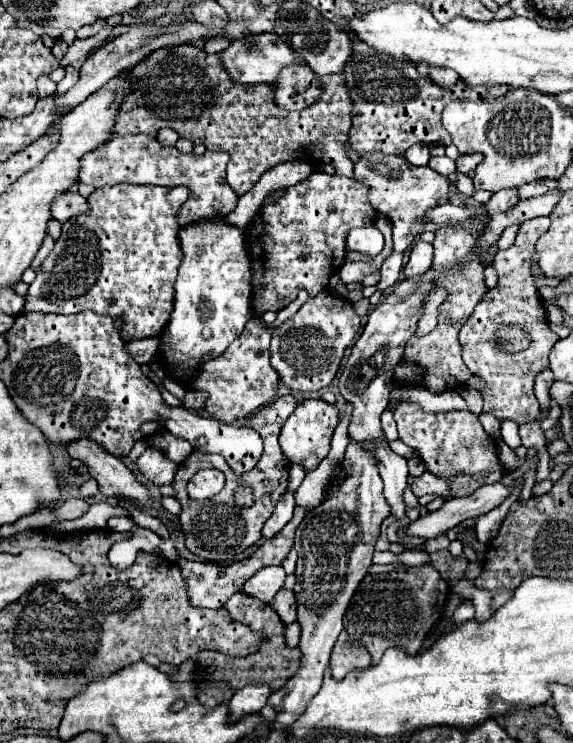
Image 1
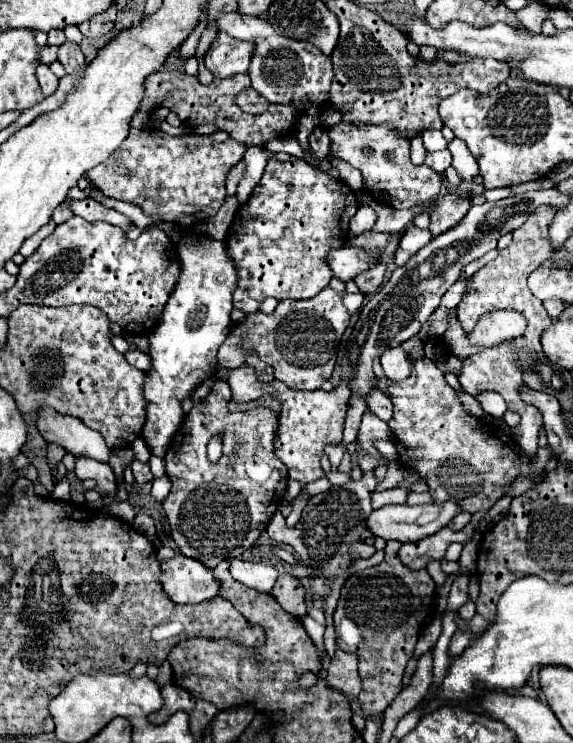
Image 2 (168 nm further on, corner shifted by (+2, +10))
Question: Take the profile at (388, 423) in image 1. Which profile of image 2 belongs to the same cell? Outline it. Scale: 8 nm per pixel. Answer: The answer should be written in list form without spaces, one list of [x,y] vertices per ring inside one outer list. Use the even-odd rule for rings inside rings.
[[[372,389],[366,399],[368,399],[368,409],[382,421],[388,421],[392,417],[392,401],[380,389]]]

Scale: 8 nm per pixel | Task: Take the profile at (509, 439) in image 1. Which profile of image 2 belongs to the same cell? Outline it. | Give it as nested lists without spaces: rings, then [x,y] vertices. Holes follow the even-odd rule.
[[[490,391],[490,393],[478,393],[476,395],[476,401],[480,403],[480,407],[488,413],[488,415],[492,415],[492,417],[496,417],[496,419],[502,419],[502,415],[506,413],[506,403],[504,403],[504,399],[498,395],[498,393],[494,393],[494,391]]]

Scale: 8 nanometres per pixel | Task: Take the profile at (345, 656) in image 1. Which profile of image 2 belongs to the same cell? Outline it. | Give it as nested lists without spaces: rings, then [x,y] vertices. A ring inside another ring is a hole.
[[[336,649],[336,655],[330,659],[326,669],[326,683],[348,697],[358,697],[360,677],[358,677],[356,655]]]

